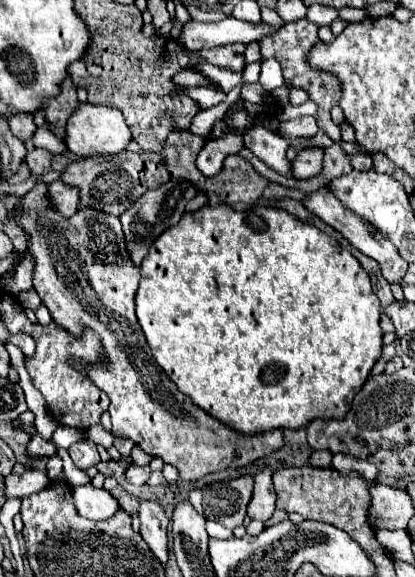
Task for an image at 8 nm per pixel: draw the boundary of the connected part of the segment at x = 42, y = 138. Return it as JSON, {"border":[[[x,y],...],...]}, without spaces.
{"border":[[[44,126],[36,128],[36,132],[34,132],[34,136],[32,136],[34,146],[38,146],[38,148],[46,148],[46,150],[52,150],[52,152],[60,152],[60,154],[62,154],[62,152],[64,152],[64,150],[62,150],[62,144],[58,144],[56,138],[50,136],[48,132],[50,132],[50,130],[44,128]]]}

